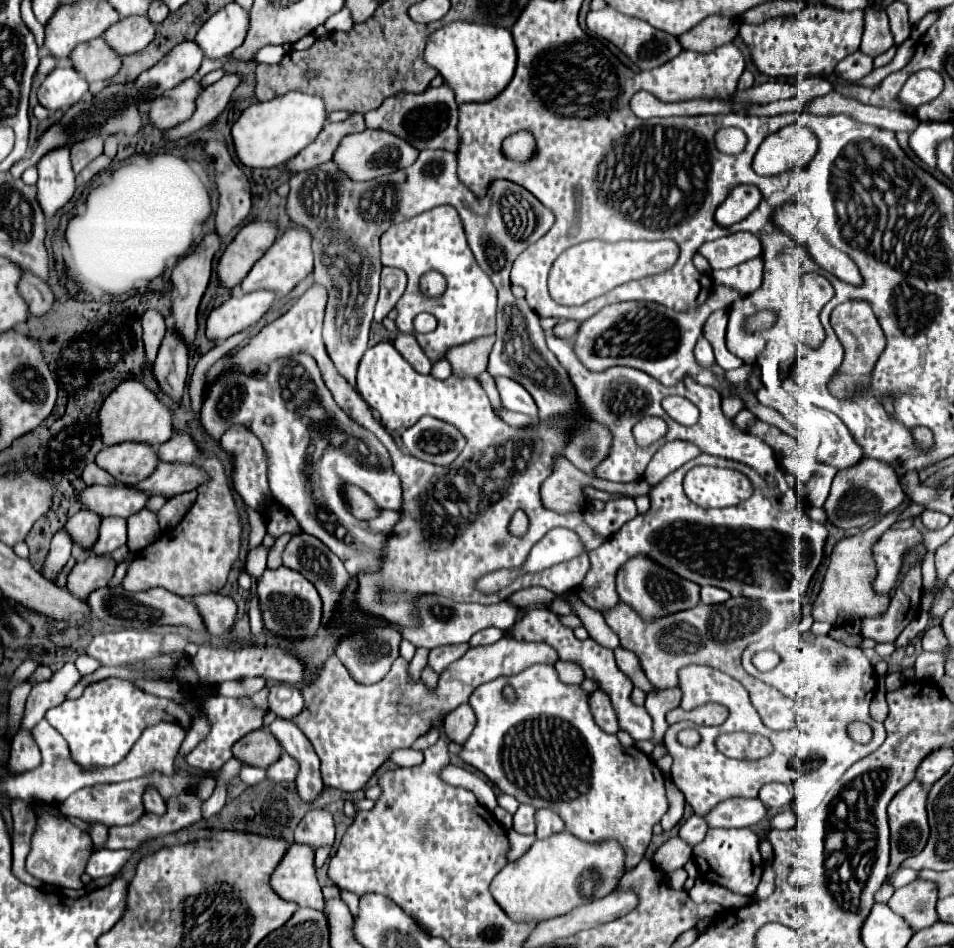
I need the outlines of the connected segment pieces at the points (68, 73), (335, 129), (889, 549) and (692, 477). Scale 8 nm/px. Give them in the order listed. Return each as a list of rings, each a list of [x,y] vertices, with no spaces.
[[[68,65],[56,67],[38,87],[38,103],[48,111],[68,109],[88,91],[88,83]]]
[[[352,113],[342,123],[324,125],[324,129],[316,137],[316,141],[312,145],[308,145],[302,153],[298,153],[292,161],[286,163],[286,171],[288,173],[308,171],[308,169],[312,169],[316,165],[322,165],[324,161],[330,161],[334,149],[342,141],[342,137],[346,137],[350,133],[364,131],[364,129],[366,129],[366,123],[364,123],[364,115],[362,113]]]
[[[916,527],[910,529],[888,529],[882,539],[872,547],[872,555],[878,567],[878,577],[874,581],[874,589],[880,595],[886,595],[896,587],[904,553],[916,545],[924,545],[924,537]]]
[[[694,467],[684,477],[686,495],[700,507],[732,507],[752,495],[750,479],[734,469]]]

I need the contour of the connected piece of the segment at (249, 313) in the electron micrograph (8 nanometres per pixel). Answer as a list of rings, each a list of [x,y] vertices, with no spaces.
[[[254,291],[254,293],[232,293],[232,297],[220,307],[212,309],[206,321],[206,337],[212,341],[224,341],[234,333],[240,333],[268,311],[276,293]]]

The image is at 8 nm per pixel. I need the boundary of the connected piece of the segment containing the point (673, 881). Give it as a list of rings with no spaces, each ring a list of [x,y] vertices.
[[[684,869],[672,871],[672,873],[666,875],[666,879],[668,879],[668,885],[670,885],[672,889],[682,889],[682,885],[684,885],[684,881],[686,881],[686,871],[684,871]]]

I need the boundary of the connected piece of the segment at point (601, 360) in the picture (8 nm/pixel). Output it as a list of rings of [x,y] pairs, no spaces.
[[[652,301],[612,303],[580,323],[574,339],[576,357],[580,357],[586,369],[592,371],[604,371],[614,365],[628,365],[634,369],[642,369],[644,373],[650,373],[662,385],[676,385],[686,375],[690,375],[700,385],[722,389],[724,385],[732,383],[720,379],[712,369],[700,369],[692,353],[698,337],[702,335],[702,325],[710,313],[710,301],[684,313],[668,309],[664,305],[656,305]]]

